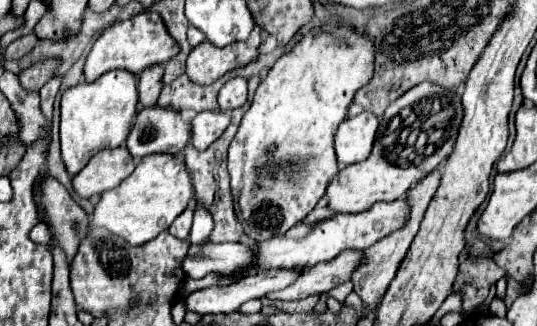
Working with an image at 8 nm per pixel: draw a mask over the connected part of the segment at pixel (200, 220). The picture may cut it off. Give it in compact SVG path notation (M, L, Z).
M197 206L197 208L195 208L193 228L191 228L191 234L189 234L189 242L191 242L191 244L203 244L203 242L207 242L211 230L213 230L211 214L209 214L203 206Z

